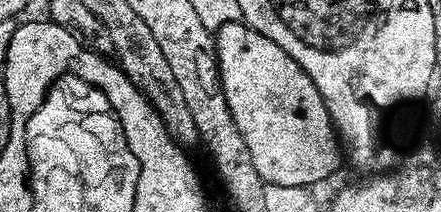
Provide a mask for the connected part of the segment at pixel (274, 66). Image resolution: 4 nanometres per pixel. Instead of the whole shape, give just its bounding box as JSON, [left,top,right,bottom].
[213,20,340,188]

